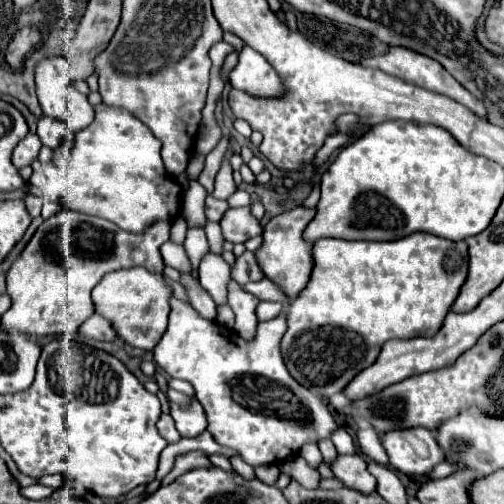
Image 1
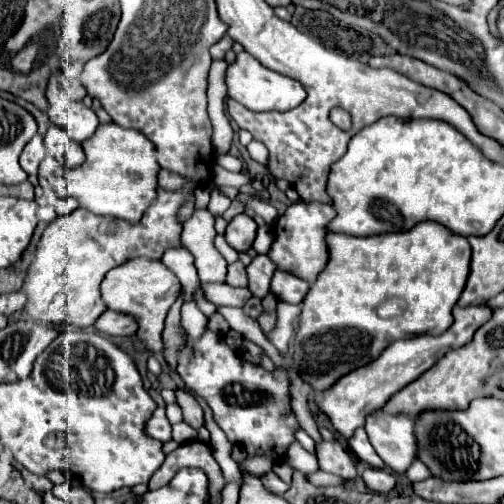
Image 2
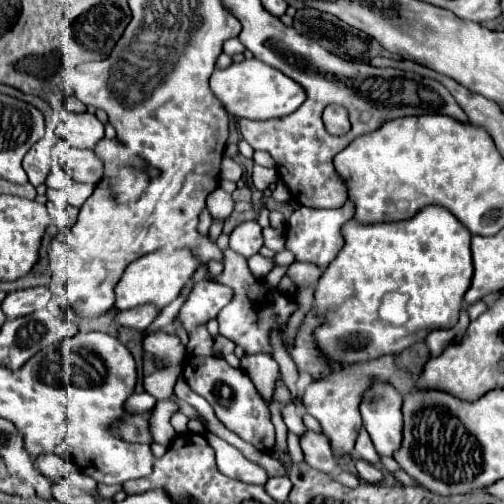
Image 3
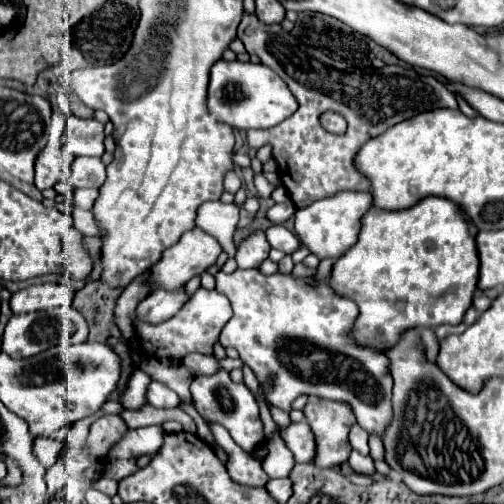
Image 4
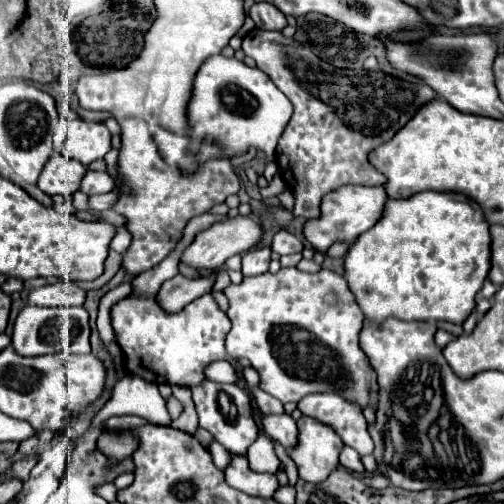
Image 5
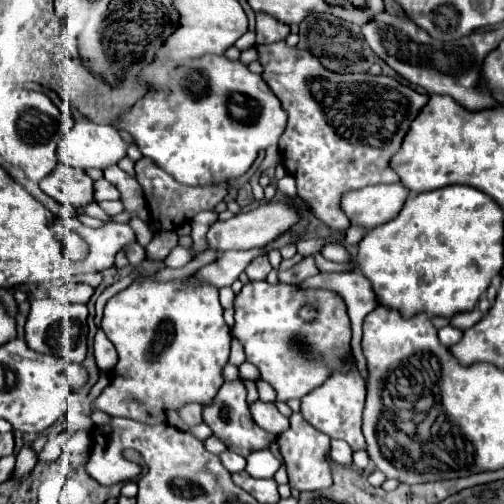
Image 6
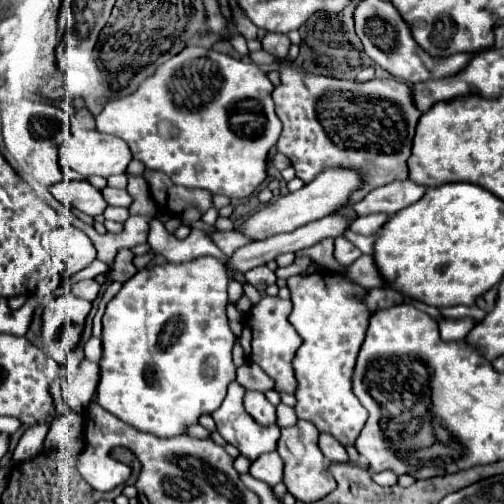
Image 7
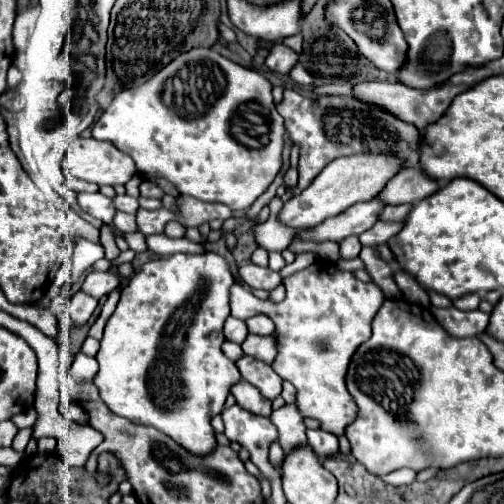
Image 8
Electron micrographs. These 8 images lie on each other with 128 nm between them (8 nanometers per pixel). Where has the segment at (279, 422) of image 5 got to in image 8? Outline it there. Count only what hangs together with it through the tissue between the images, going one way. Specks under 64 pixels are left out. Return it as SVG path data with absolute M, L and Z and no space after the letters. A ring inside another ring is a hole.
M240 380L240 382L236 382L236 384L230 388L230 392L234 394L236 402L238 402L244 410L248 410L248 412L252 412L252 414L256 414L256 416L264 416L264 418L268 418L268 416L272 414L272 404L270 404L270 400L264 398L256 386L252 386L252 384Z

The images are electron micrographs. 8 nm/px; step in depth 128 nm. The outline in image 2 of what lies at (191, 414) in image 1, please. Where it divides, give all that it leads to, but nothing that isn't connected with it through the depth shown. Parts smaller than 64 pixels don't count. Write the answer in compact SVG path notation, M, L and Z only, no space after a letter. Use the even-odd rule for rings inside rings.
M178 422L172 426L172 438L178 442L178 444L186 444L190 440L196 440L196 430L186 424L186 422Z

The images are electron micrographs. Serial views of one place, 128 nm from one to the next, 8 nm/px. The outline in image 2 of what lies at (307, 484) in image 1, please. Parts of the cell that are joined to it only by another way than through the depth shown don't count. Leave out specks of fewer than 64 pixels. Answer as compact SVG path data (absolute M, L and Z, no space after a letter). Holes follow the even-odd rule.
M318 470L314 474L306 474L306 480L314 486L338 486L338 484L342 484L340 476L332 476L332 474L326 474L322 470Z

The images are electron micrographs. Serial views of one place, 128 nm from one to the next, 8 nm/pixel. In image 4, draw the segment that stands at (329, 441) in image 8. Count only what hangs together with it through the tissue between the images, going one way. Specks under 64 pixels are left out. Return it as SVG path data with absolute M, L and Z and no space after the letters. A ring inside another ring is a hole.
M352 452L350 458L348 458L348 464L352 466L354 472L358 474L366 474L366 476L374 476L376 474L376 468L374 468L374 460L370 456L362 456L360 452Z

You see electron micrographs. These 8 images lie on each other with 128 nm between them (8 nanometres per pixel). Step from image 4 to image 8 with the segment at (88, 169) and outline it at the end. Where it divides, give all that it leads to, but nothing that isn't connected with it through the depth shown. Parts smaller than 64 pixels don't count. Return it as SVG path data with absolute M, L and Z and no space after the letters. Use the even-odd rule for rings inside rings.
M122 194L122 196L114 196L114 206L116 210L122 210L122 212L130 212L130 214L136 214L138 210L138 200L128 196L128 194Z

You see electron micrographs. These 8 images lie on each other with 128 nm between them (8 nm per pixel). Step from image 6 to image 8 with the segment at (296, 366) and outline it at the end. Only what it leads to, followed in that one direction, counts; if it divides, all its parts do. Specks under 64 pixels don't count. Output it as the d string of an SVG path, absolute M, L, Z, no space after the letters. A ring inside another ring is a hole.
M248 334L246 340L242 342L242 350L252 358L262 360L264 364L272 364L274 358L278 356L278 342L274 334L268 334L268 336Z

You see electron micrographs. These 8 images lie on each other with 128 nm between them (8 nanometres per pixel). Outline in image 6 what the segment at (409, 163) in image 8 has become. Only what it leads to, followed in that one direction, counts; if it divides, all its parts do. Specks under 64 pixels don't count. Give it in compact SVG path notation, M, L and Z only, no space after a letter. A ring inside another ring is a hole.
M274 42L274 44L258 44L256 46L258 50L258 62L262 64L262 68L266 68L266 76L262 72L262 78L266 78L268 86L272 88L272 92L280 98L282 102L282 108L288 112L288 126L286 126L286 132L280 136L280 142L278 142L278 152L282 152L282 164L286 168L288 174L292 174L296 178L296 186L298 186L298 198L302 202L304 208L308 208L320 222L324 222L330 230L336 230L336 232L346 232L350 228L350 222L348 218L342 214L340 210L340 196L346 192L346 190L356 190L356 188L364 188L364 186L374 186L374 184L394 184L398 182L398 176L396 172L388 166L388 160L392 154L398 152L400 144L402 144L402 138L406 136L408 128L410 128L410 122L416 118L416 114L420 112L420 108L428 102L428 94L422 94L422 92L416 92L400 82L396 82L394 78L388 78L388 76L372 76L370 72L356 72L356 74L338 74L338 72L332 72L328 68L324 68L320 64L320 60L316 56L312 56L308 50L298 50L298 48L290 48L286 42Z

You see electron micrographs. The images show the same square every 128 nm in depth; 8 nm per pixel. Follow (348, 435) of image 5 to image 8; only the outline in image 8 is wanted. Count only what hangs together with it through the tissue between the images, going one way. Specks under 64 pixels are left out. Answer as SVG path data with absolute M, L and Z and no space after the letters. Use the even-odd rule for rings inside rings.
M318 258L312 266L284 278L284 286L286 286L286 298L274 304L270 300L258 300L248 288L234 284L230 288L232 316L246 320L262 312L274 320L276 334L278 334L278 356L272 364L274 372L296 388L296 406L304 418L314 418L320 422L322 430L336 436L344 436L346 428L358 418L358 406L346 390L344 376L356 348L370 338L370 324L384 302L384 294L374 282L368 284L360 282L358 278L354 278L352 272L344 272L336 268L334 262L322 258Z

